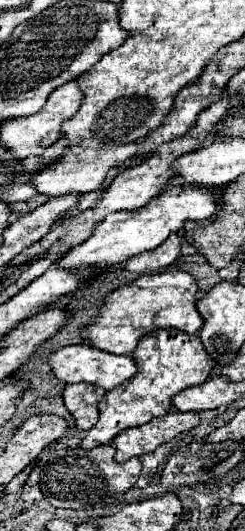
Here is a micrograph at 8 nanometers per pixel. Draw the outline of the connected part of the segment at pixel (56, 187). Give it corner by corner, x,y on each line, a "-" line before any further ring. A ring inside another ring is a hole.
144,139
128,143
128,145
114,145
108,149
82,149
82,147
72,147
66,155
62,155
56,163
48,165
42,169
40,175
32,179
32,185
38,187
40,193
50,195
50,197
60,197
66,193
88,193
88,191
98,191
112,167
122,167
128,159
132,159
140,147
144,145

